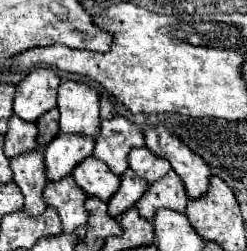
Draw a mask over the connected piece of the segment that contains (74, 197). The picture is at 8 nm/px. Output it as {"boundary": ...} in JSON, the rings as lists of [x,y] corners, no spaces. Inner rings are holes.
{"boundary":[[[64,177],[62,181],[48,183],[44,189],[44,201],[48,207],[54,207],[62,221],[62,233],[72,233],[80,225],[86,225],[88,215],[84,209],[86,195],[72,177]]]}

